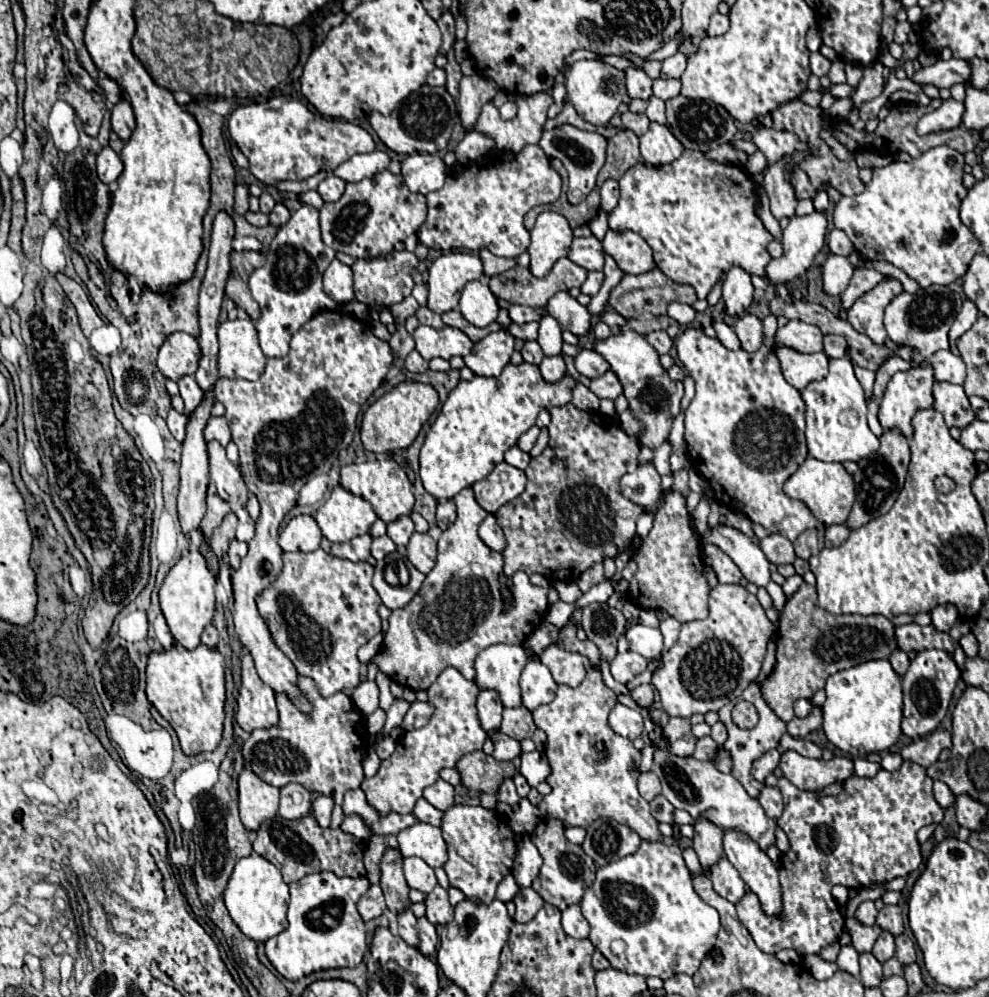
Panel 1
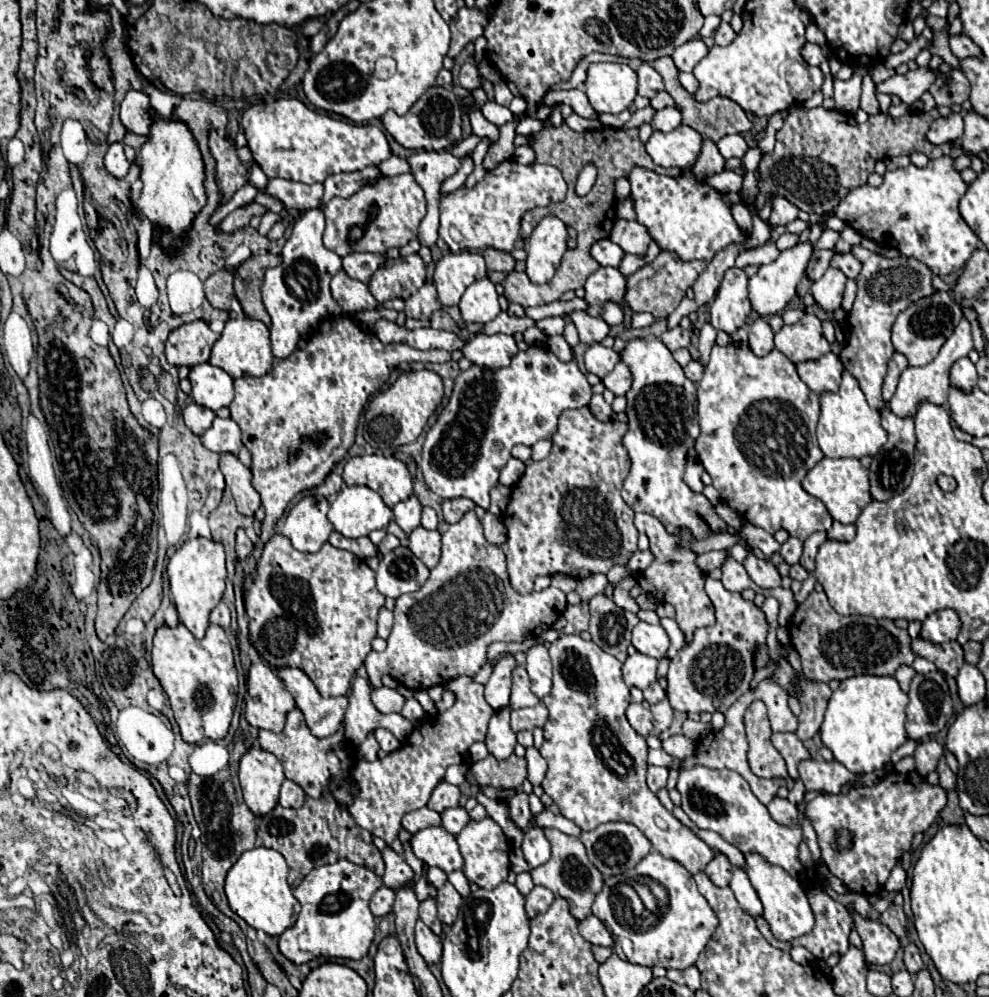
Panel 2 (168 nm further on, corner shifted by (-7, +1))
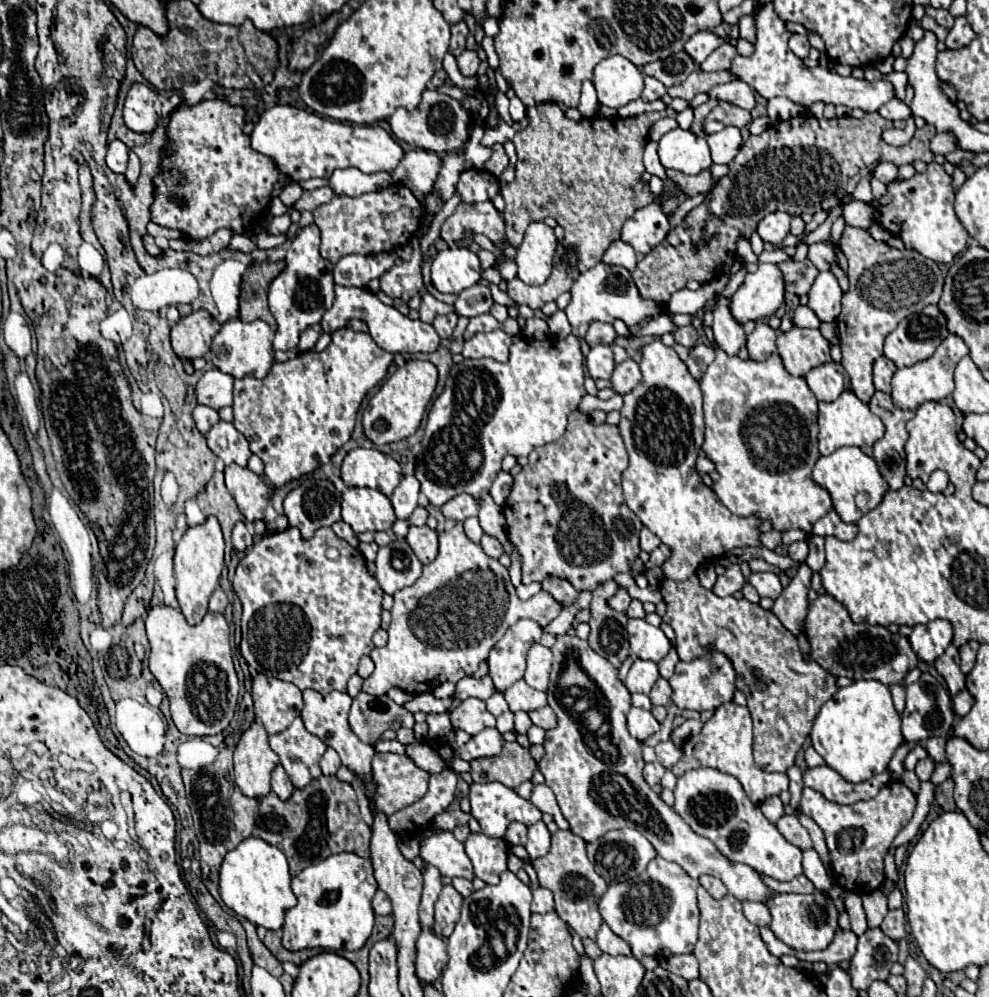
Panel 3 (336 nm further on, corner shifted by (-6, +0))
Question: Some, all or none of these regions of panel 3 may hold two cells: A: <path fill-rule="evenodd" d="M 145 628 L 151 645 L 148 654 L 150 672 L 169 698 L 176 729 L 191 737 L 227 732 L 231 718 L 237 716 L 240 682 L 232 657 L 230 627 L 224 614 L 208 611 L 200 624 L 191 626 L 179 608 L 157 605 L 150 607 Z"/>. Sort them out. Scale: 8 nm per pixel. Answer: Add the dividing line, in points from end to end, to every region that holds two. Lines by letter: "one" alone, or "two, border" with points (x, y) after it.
A: one

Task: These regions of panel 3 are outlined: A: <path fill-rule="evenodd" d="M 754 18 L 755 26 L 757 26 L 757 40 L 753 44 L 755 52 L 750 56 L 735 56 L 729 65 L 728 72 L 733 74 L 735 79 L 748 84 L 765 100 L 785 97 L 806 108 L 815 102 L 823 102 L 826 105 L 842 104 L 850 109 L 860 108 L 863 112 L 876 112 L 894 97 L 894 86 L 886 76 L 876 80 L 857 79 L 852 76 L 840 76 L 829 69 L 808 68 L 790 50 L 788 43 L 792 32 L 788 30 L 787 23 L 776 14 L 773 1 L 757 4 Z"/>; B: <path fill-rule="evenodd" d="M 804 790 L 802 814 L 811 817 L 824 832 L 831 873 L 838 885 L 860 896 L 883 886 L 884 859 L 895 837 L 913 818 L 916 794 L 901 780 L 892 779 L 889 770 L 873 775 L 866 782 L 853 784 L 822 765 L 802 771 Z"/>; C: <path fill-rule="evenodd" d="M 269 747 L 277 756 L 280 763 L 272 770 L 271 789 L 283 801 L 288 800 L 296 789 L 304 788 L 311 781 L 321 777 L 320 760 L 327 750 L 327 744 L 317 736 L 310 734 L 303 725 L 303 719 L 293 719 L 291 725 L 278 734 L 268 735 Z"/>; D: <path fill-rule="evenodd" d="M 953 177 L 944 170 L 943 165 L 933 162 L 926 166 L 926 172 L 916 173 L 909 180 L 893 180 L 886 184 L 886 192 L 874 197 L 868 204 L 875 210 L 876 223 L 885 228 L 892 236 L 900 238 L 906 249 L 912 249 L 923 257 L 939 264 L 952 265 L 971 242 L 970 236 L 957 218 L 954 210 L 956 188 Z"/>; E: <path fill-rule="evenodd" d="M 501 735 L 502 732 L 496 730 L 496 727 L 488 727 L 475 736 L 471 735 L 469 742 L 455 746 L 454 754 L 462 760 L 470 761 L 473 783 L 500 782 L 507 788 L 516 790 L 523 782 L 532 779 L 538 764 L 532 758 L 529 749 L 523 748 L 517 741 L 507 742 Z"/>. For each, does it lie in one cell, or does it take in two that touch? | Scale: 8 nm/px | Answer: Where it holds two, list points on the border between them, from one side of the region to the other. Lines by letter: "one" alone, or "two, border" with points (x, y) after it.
A: one
B: two, border (892, 779), (872, 797), (846, 804), (832, 801), (811, 787), (804, 787)
C: two, border (280, 763), (287, 776), (295, 789)
D: one
E: two, border (505, 741), (497, 754), (490, 757), (476, 757), (470, 761)

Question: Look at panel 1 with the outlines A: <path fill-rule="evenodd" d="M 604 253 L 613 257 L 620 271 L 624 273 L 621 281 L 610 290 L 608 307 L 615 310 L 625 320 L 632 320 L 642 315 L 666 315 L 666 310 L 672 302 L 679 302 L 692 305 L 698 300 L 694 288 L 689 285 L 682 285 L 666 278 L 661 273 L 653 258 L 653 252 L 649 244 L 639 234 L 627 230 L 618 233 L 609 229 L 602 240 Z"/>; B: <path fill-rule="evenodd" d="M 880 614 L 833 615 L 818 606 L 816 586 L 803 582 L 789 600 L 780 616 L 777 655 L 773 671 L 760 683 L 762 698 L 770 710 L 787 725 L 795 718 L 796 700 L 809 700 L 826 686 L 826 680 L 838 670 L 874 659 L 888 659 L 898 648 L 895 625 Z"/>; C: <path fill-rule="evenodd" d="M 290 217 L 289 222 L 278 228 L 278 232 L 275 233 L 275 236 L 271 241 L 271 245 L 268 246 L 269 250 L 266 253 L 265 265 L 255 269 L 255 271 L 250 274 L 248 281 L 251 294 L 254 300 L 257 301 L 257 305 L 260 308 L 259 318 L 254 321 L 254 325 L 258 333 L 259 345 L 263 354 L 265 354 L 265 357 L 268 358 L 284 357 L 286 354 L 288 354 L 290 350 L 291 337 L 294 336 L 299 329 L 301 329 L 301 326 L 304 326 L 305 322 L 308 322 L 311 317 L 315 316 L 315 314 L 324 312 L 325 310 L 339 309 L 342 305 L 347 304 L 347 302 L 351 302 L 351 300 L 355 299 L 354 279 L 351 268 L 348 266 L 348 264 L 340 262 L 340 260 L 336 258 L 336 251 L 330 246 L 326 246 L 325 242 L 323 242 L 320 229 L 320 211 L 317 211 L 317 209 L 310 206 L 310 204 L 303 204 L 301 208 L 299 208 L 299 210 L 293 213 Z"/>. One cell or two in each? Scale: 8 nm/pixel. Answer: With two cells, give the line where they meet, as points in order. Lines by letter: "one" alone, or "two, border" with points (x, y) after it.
A: two, border (656, 268), (647, 273), (626, 273), (624, 275)
B: one
C: two, border (335, 256), (324, 269), (321, 276), (321, 284), (322, 289), (340, 306)

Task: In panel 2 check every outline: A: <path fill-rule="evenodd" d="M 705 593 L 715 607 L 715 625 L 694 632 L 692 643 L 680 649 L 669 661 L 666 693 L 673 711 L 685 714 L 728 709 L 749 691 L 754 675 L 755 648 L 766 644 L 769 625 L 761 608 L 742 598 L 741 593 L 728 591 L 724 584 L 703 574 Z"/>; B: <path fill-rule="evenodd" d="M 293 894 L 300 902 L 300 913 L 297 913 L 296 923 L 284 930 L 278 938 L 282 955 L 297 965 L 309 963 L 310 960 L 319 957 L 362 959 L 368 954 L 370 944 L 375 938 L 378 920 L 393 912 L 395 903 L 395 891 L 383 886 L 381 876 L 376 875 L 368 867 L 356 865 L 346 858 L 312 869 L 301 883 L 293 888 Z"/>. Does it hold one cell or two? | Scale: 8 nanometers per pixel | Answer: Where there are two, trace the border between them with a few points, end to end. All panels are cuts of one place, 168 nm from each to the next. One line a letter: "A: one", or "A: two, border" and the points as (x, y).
A: one
B: two, border (382, 886), (371, 896), (368, 904), (371, 912), (378, 919)

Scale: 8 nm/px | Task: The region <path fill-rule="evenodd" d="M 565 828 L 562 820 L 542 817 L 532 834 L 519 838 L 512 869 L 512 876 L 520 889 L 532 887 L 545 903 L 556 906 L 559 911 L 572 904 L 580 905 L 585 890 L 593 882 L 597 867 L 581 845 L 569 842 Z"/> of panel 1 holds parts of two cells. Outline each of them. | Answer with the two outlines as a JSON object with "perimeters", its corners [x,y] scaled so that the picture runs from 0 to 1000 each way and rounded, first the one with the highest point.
{"perimeters":[[[[548,819],[536,837],[536,844],[543,850],[549,863],[545,879],[539,884],[538,891],[551,906],[562,909],[565,914],[572,913],[578,907],[586,908],[592,893],[600,885],[604,870],[587,848],[575,845],[571,839],[571,830],[568,822]]],[[[536,838],[526,840],[518,872],[518,879],[526,892],[538,890],[539,884],[545,879],[548,866],[543,850],[536,844]]]]}

